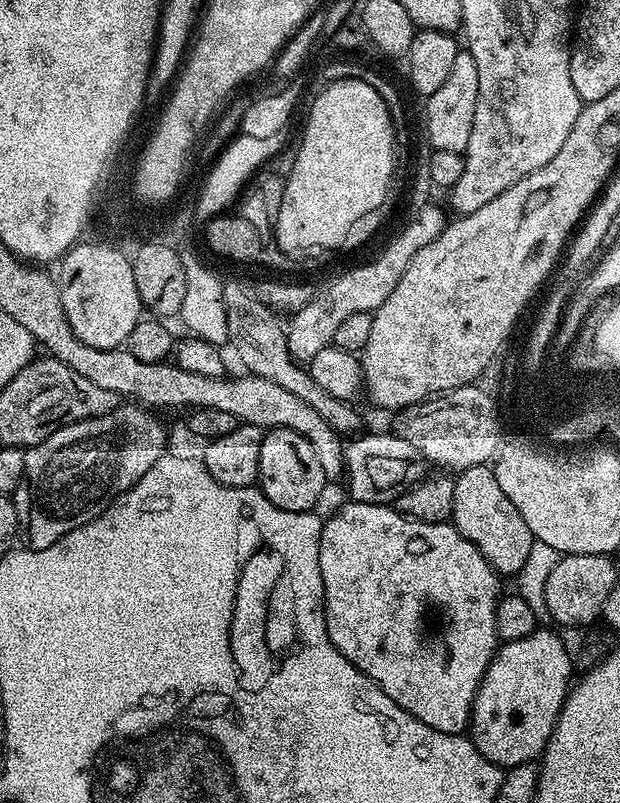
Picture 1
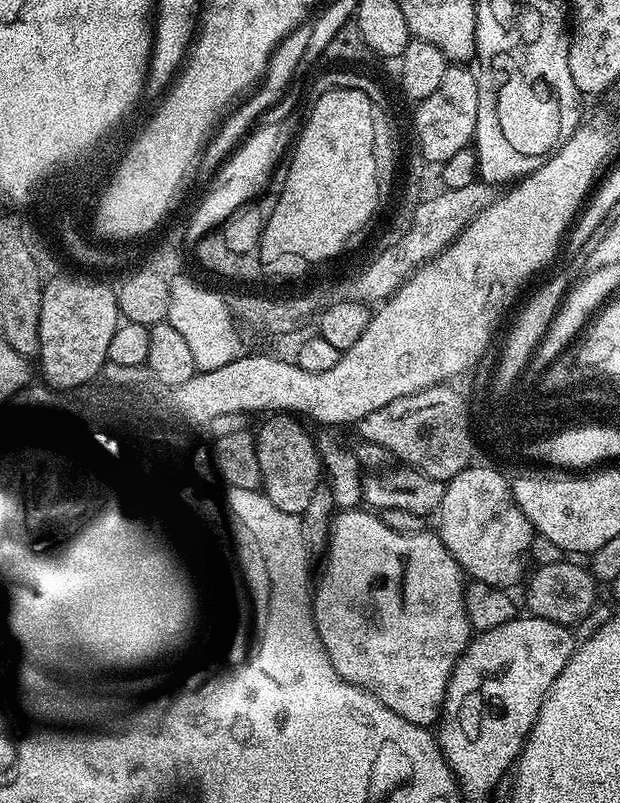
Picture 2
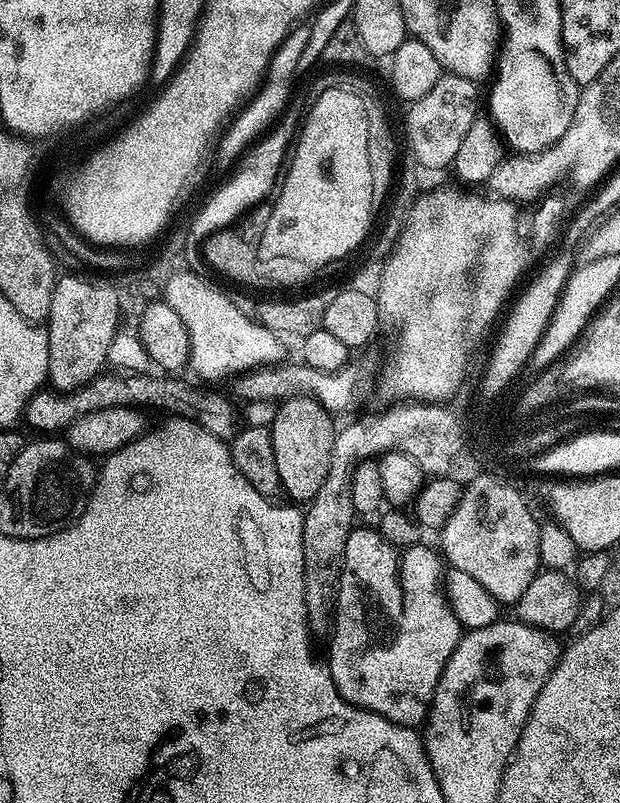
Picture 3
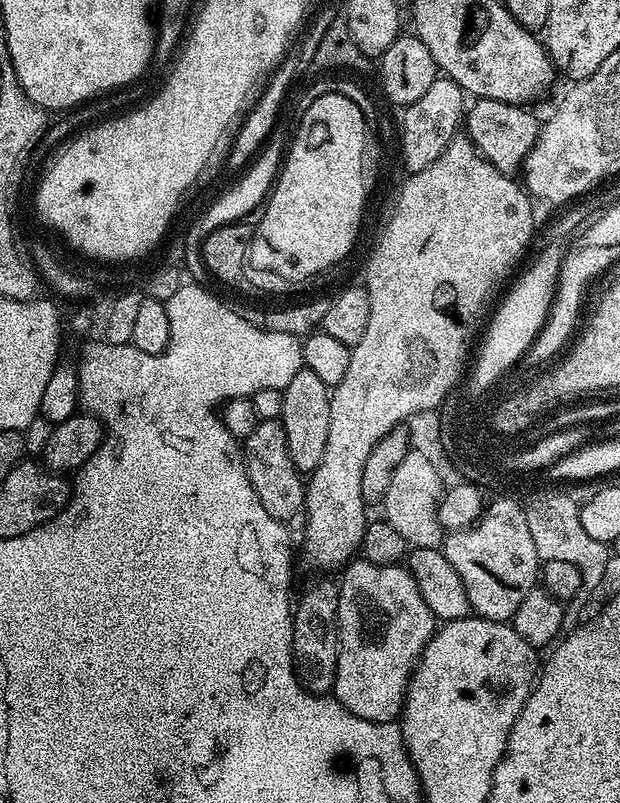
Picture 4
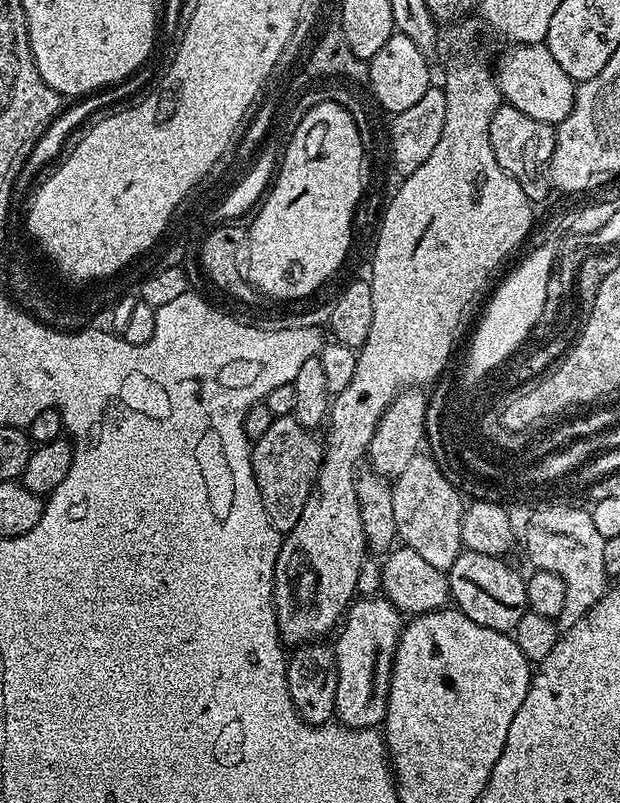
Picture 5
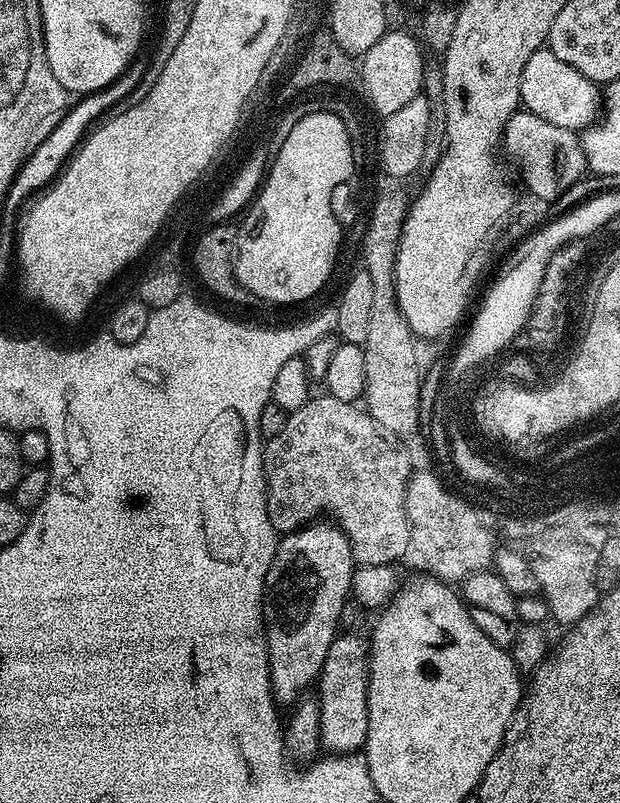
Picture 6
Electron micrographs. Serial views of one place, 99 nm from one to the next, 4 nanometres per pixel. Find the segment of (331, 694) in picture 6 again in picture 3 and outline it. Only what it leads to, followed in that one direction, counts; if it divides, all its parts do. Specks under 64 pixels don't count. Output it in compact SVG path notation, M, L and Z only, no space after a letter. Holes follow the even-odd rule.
M353 527L351 534L348 535L348 545L344 551L344 565L342 566L342 574L340 575L340 589L336 592L336 623L330 637L330 643L332 645L328 648L328 660L326 659L328 672L334 678L334 686L338 690L338 694L342 694L342 698L346 702L350 702L355 708L370 710L374 714L378 714L395 724L401 724L407 728L415 729L419 729L427 721L428 709L432 706L432 695L436 693L436 687L440 681L442 670L446 666L450 654L454 654L454 650L458 646L462 635L460 619L452 613L452 605L449 604L448 597L442 591L441 557L435 551L432 553L430 549L424 547L417 546L401 551L401 549L395 548L394 545L388 544L375 527Z

